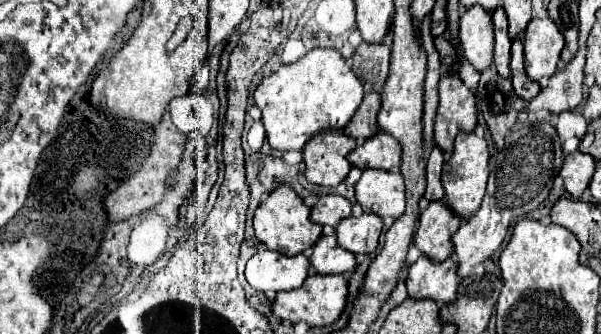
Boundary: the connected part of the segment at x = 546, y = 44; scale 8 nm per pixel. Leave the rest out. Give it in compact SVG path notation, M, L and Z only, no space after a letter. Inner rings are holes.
M549 17L543 19L531 19L525 29L525 41L523 41L523 55L525 55L525 73L531 81L539 81L543 77L551 77L559 67L559 55L565 41L549 21Z

